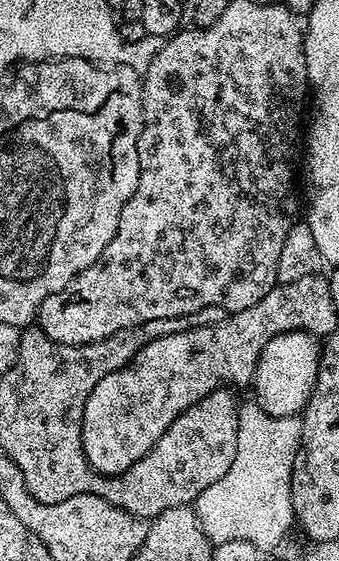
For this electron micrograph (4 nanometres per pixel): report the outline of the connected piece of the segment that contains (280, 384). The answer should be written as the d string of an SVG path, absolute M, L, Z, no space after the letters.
M290 331L273 337L269 345L265 345L255 366L254 402L273 417L298 416L307 406L311 391L315 388L320 354L320 340L305 331Z

